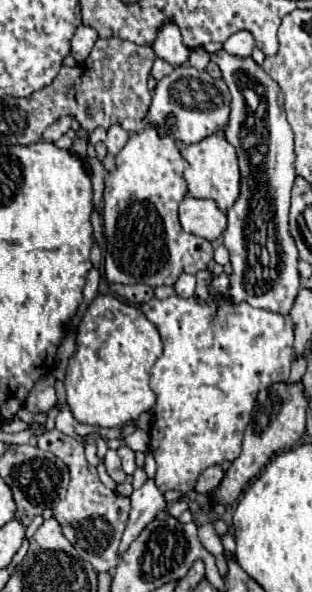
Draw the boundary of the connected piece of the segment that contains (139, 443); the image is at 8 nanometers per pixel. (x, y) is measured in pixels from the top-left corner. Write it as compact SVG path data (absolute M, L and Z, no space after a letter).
M137 429L133 435L129 435L124 439L111 439L107 445L111 447L111 449L117 450L117 447L121 447L121 445L127 445L127 447L131 447L133 451L143 451L143 453L147 452L150 448L150 435L148 431Z

